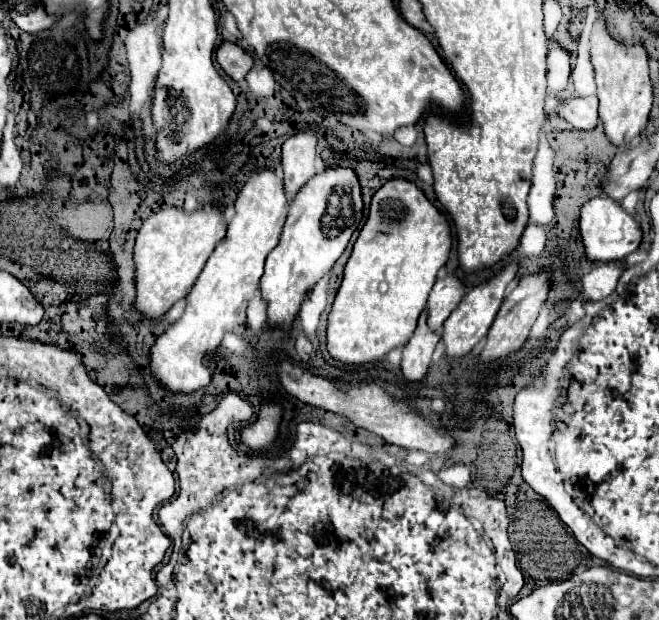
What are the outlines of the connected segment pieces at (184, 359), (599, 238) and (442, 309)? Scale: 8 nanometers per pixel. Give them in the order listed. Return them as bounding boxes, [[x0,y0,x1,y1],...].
[[151,168,287,394],[581,194,641,262],[429,274,465,330]]

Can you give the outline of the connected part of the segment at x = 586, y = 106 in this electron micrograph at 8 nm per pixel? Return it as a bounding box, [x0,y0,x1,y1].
[559,96,599,130]

